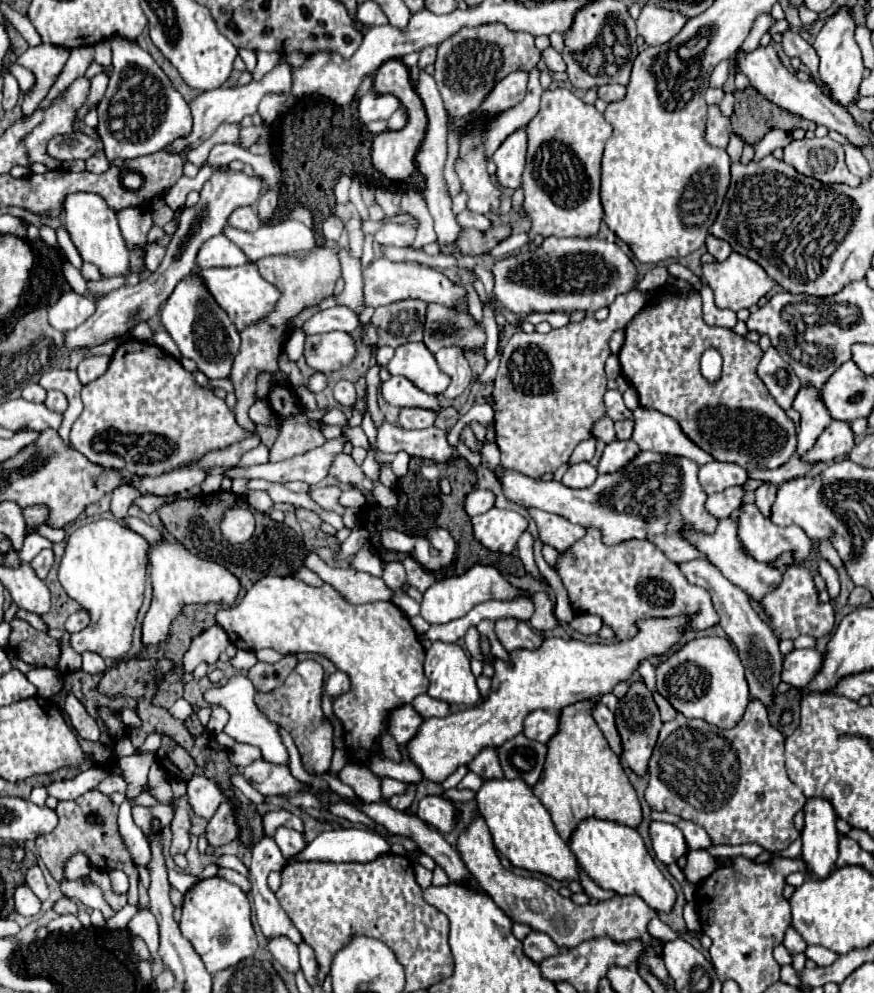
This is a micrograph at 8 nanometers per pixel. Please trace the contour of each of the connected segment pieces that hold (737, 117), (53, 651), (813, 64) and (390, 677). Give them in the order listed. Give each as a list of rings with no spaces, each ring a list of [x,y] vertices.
[[[751,86],[743,92],[735,90],[733,94],[735,112],[731,116],[731,126],[745,144],[757,144],[773,128],[781,128],[785,132],[791,132],[795,128],[815,130],[813,122],[779,108]]]
[[[11,620],[11,648],[15,648],[17,656],[33,666],[39,668],[57,668],[61,648],[59,642],[53,640],[47,632],[35,630],[25,620]]]
[[[785,30],[785,32],[783,32],[783,50],[785,50],[785,54],[791,56],[791,58],[793,58],[793,56],[801,58],[801,62],[813,72],[815,82],[819,82],[819,74],[817,74],[819,58],[817,58],[817,54],[815,54],[815,50],[813,50],[811,44],[807,44],[797,32]]]
[[[265,576],[239,604],[221,608],[215,620],[227,632],[231,644],[241,650],[273,648],[281,654],[305,652],[329,658],[351,678],[349,692],[333,702],[333,714],[343,724],[351,762],[365,764],[375,754],[375,744],[385,758],[403,760],[397,742],[385,730],[385,722],[397,706],[411,704],[413,698],[425,694],[429,680],[423,674],[425,648],[397,606],[391,602],[353,606],[329,584],[313,588],[297,578]]]

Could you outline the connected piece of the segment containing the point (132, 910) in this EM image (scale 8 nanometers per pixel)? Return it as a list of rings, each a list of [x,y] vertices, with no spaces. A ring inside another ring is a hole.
[[[126,905],[123,909],[118,911],[111,919],[106,923],[106,927],[111,930],[123,930],[127,928],[129,920],[135,915],[139,910],[140,906],[137,905]]]

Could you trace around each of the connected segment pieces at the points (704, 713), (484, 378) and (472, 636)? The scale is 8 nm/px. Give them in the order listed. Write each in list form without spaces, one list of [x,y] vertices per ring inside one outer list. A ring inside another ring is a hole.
[[[727,638],[689,640],[681,650],[665,656],[657,666],[657,692],[685,718],[701,718],[717,728],[733,728],[749,704],[749,688],[741,658]]]
[[[495,356],[495,360],[487,364],[483,374],[477,378],[477,382],[479,384],[491,384],[495,380],[495,376],[497,376],[497,368],[499,368],[499,356]]]
[[[471,628],[469,632],[467,632],[467,636],[465,636],[465,646],[467,646],[467,650],[471,652],[471,656],[475,658],[475,660],[479,660],[479,662],[489,662],[489,664],[493,664],[493,658],[487,658],[483,652],[481,652],[481,634],[479,634],[479,630],[477,628]]]

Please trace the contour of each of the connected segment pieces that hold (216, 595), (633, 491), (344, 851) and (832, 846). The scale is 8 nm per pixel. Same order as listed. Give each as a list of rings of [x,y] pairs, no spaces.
[[[165,538],[161,542],[151,544],[147,550],[147,562],[151,568],[149,578],[153,584],[153,602],[143,620],[145,646],[159,644],[169,636],[169,626],[183,606],[197,602],[233,604],[239,594],[239,580],[225,566],[193,556],[181,542]]]
[[[661,456],[657,462],[649,462],[647,470],[641,472],[641,484],[637,480],[637,458],[631,460],[621,474],[601,474],[593,486],[583,490],[567,488],[555,480],[535,480],[517,470],[503,470],[499,484],[505,498],[521,508],[539,508],[565,516],[569,522],[581,524],[583,528],[593,526],[601,530],[603,542],[611,546],[631,538],[649,540],[659,546],[669,560],[679,564],[693,558],[705,558],[681,536],[681,524],[689,524],[701,532],[713,532],[717,528],[717,520],[705,510],[707,494],[697,480],[697,472],[699,466],[687,458]]]
[[[345,828],[345,830],[329,830],[319,834],[303,852],[299,852],[297,860],[329,860],[329,862],[371,862],[373,858],[379,858],[381,854],[391,852],[389,842],[369,830],[359,828]]]
[[[813,798],[805,804],[805,828],[801,858],[809,872],[819,880],[827,878],[835,870],[839,832],[835,828],[835,812],[827,800]]]

